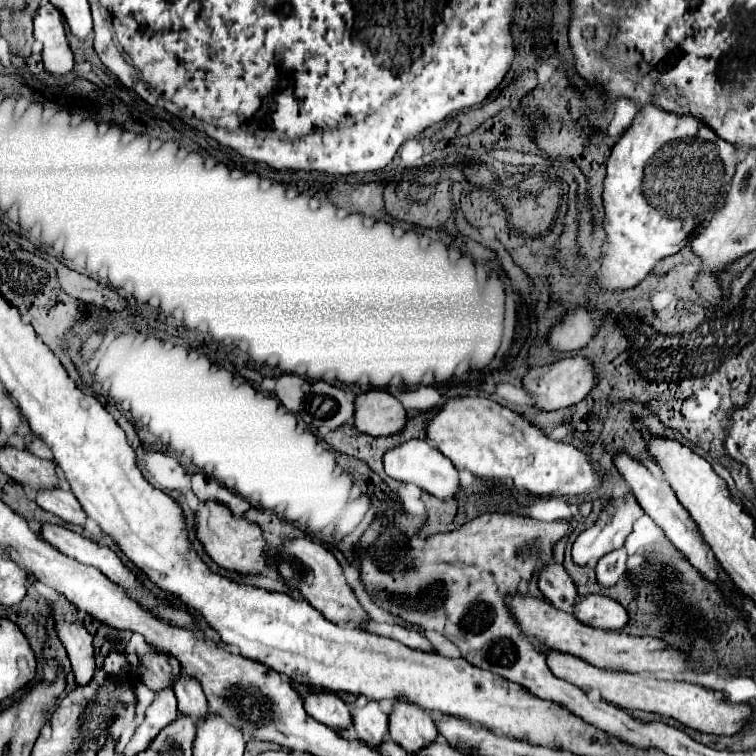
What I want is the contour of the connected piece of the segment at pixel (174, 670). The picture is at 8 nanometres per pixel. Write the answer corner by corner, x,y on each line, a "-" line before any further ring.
151,649
151,653
145,653
139,657
139,665
143,671
139,673
139,681
145,683
151,691
159,691
165,687
171,687
181,673
179,661
175,661
171,655
163,655
157,649

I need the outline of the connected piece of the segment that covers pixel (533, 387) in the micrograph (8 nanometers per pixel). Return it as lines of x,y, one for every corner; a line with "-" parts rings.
571,357
571,359
559,359
555,363
549,363
537,369
529,369
521,383
523,383
523,389
531,397
535,397
535,403
533,403
535,409
555,411
555,409
565,409
583,401
589,395
589,391
595,387
595,373
593,373
591,361
587,361
585,357

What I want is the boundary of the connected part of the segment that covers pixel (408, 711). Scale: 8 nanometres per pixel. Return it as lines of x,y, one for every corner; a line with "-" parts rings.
395,701
393,711
389,715
389,737
405,747
407,751
419,751
421,747
437,741
437,727
431,719
431,713
425,709
419,709
417,705
407,705
407,701

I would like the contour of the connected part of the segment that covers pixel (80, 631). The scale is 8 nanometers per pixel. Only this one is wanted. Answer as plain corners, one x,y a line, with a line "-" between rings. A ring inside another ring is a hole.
57,597
57,601
53,601
53,619
55,619
55,633
61,639
63,647
67,649
73,673
75,673
75,681
77,685
89,685
89,681
95,675
95,655
93,655
93,637
91,633
85,629
83,621
75,619
77,615
77,607
71,605
65,597
-
63,605
67,611
73,613
73,621
65,619
63,615
57,613
57,607

